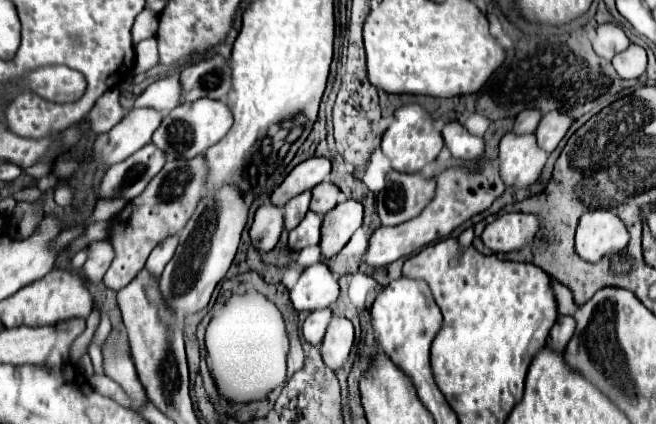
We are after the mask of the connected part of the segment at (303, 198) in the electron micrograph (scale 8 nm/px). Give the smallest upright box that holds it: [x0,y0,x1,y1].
[284,192,310,230]

